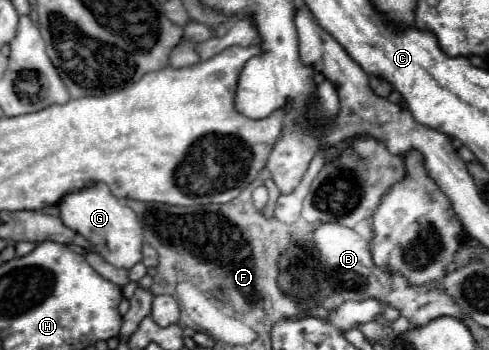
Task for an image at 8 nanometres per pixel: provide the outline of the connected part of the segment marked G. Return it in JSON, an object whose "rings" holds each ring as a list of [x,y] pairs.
{"rings":[[[95,184],[93,188],[83,188],[79,194],[67,194],[59,202],[61,220],[69,228],[91,240],[93,250],[99,252],[109,264],[117,268],[133,268],[137,262],[141,262],[143,230],[135,212],[109,192],[111,190],[105,184]]]}

